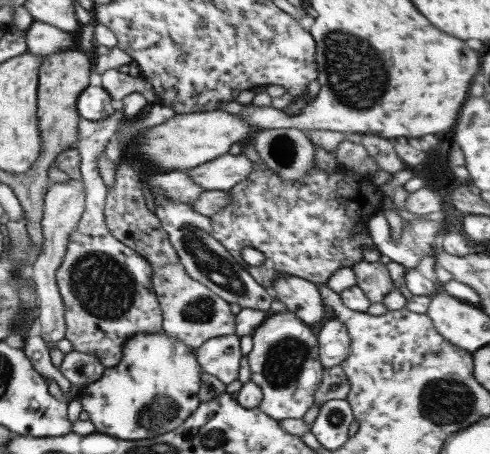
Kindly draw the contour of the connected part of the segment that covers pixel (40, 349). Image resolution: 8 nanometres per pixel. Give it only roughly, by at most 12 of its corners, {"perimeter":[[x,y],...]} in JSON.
{"perimeter":[[37,332],[22,347],[34,369],[57,382],[68,404],[71,383],[50,361],[47,343]]}

